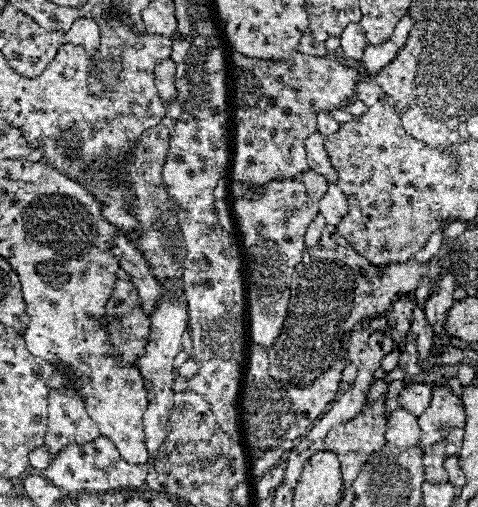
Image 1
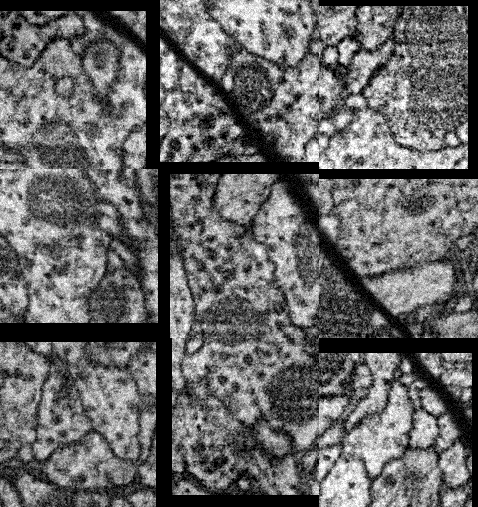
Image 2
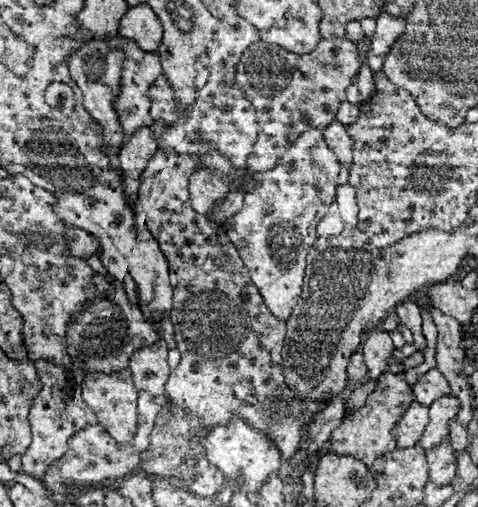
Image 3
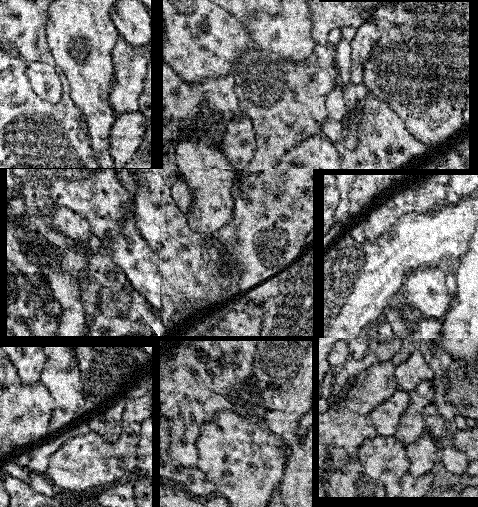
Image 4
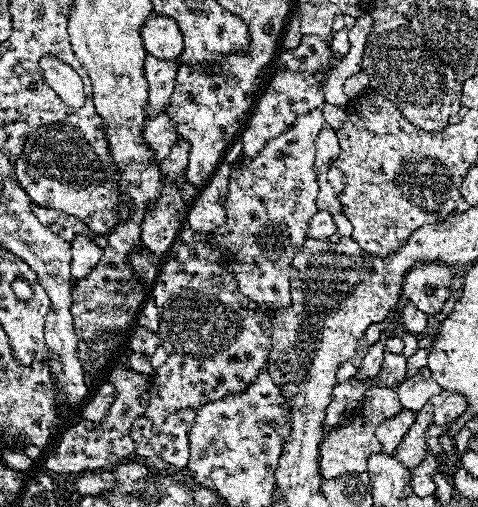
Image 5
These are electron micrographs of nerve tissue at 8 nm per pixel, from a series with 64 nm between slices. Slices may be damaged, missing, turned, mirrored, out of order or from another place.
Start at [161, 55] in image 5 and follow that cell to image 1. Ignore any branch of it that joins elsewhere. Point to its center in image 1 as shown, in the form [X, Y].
[159, 17]

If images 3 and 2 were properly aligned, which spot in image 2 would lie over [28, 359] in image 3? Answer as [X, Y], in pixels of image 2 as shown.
[36, 346]

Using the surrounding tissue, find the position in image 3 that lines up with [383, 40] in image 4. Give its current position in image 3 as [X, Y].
[401, 29]

